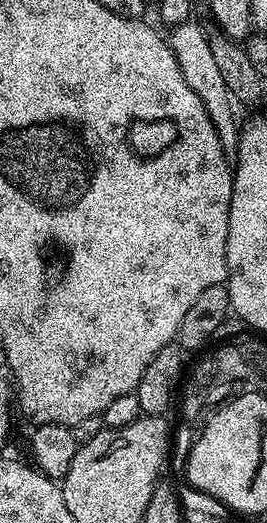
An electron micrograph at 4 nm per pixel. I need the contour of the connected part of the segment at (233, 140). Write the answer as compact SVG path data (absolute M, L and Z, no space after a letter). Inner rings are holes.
M195 23L173 26L168 40L170 50L176 55L176 63L180 63L180 75L184 75L188 87L200 95L200 103L204 103L204 111L208 111L208 119L212 127L216 127L216 135L220 135L220 143L228 155L237 154L238 139L240 136L240 124L234 118L235 102L230 96L228 87L224 83L224 75L220 75L220 66L216 63L216 58L212 56L212 47L207 30L202 30Z

